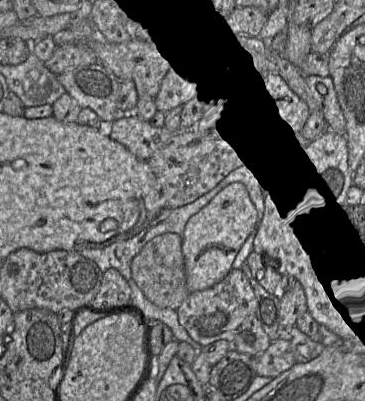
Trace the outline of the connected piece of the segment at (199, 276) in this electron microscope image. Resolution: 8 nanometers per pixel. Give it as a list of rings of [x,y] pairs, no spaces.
[[[235,182],[193,215],[182,234],[182,252],[189,292],[208,289],[225,278],[248,236],[258,227],[259,212],[248,184]]]

